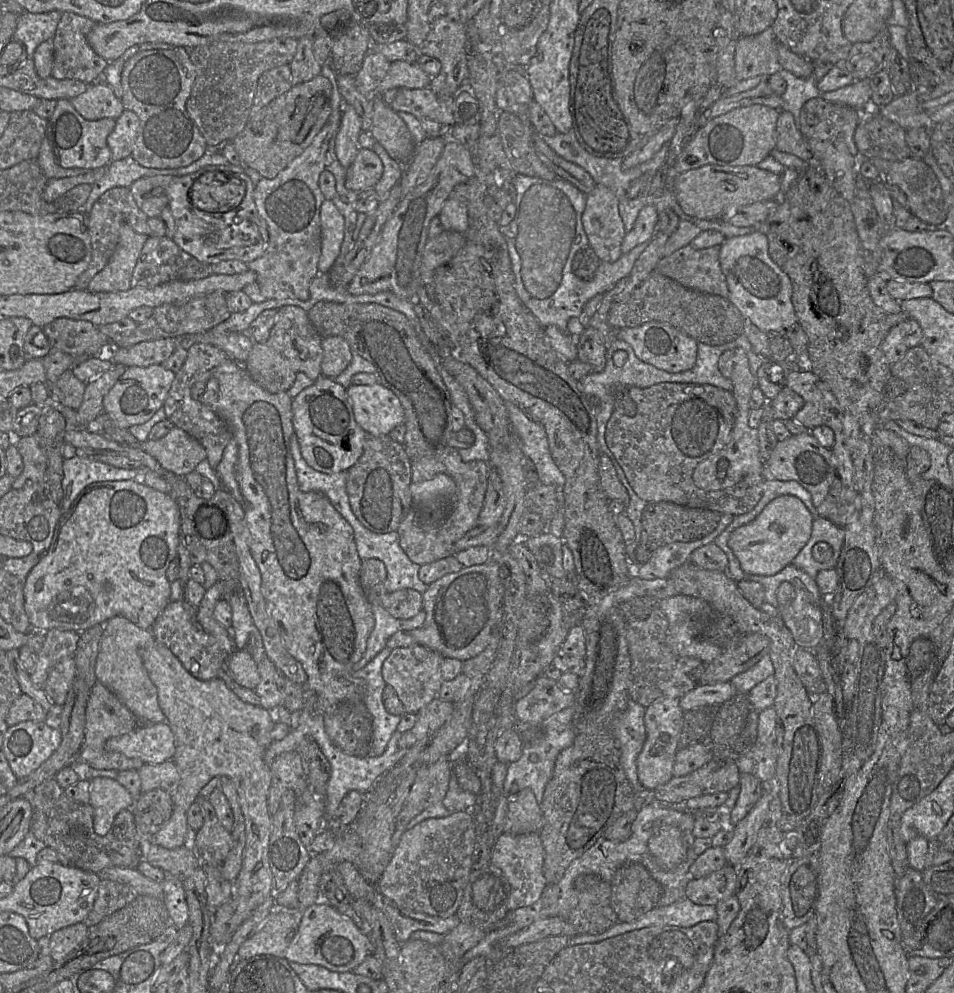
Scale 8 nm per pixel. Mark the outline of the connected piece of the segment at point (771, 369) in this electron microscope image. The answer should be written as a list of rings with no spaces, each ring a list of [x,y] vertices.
[[[795,358],[785,361],[765,360],[757,373],[757,386],[767,401],[772,400],[785,388],[787,377],[799,370]]]

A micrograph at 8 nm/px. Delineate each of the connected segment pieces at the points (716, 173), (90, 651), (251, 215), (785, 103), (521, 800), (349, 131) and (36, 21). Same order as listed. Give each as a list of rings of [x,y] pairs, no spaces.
[[[705,165],[676,177],[673,192],[685,214],[700,220],[723,220],[740,207],[780,196],[778,174],[756,166]]]
[[[96,624],[85,631],[79,632],[79,640],[74,653],[76,668],[72,686],[64,705],[57,709],[57,714],[50,715],[49,718],[50,721],[52,721],[61,731],[61,744],[52,756],[38,769],[33,771],[28,776],[18,779],[16,785],[8,793],[12,800],[23,797],[27,792],[41,784],[43,781],[55,777],[58,771],[65,766],[74,763],[75,758],[77,758],[84,740],[87,703],[92,687],[97,682],[95,675],[95,663],[98,655],[100,639],[103,633],[103,627],[103,624]]]
[[[229,165],[228,171],[234,171],[247,182],[248,188],[241,204],[232,211],[227,213],[208,213],[195,208],[190,202],[190,192],[194,182],[207,172],[215,171],[216,166],[206,166],[197,172],[174,177],[165,191],[168,198],[168,207],[175,220],[175,234],[172,240],[186,253],[196,258],[199,262],[207,265],[213,265],[222,261],[238,260],[248,264],[258,259],[266,250],[269,244],[269,232],[265,222],[260,218],[254,202],[254,184],[246,175],[244,165]]]
[[[814,62],[813,73],[808,78],[800,78],[785,69],[778,71],[787,83],[786,91],[782,95],[780,111],[785,110],[791,112],[799,128],[799,117],[802,107],[810,99],[821,95],[817,84],[833,66],[826,62]]]
[[[522,789],[509,797],[504,833],[539,833],[542,825],[543,816],[540,804],[537,803],[531,789]]]
[[[349,104],[342,106],[340,127],[335,136],[335,153],[341,165],[347,169],[354,161],[358,150],[358,137],[362,133],[361,119]]]
[[[23,11],[18,18],[13,38],[21,41],[32,58],[36,48],[44,41],[54,39],[62,12],[31,13]]]

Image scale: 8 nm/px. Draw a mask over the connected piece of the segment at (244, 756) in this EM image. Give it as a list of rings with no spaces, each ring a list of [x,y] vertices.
[[[156,642],[143,649],[142,661],[151,681],[157,688],[158,703],[164,712],[165,721],[174,734],[176,751],[173,760],[179,772],[179,784],[172,794],[172,815],[165,825],[152,832],[151,841],[166,849],[175,849],[190,844],[192,832],[187,824],[187,811],[191,804],[197,801],[200,790],[214,777],[226,776],[233,782],[243,814],[245,847],[241,870],[233,882],[234,893],[232,897],[214,912],[210,927],[210,938],[214,950],[217,951],[230,940],[249,915],[269,895],[274,894],[273,874],[269,863],[269,841],[273,816],[268,809],[271,771],[269,764],[265,761],[265,753],[272,743],[270,734],[276,718],[272,711],[243,702],[219,677],[208,681],[193,677],[178,658],[160,643]]]

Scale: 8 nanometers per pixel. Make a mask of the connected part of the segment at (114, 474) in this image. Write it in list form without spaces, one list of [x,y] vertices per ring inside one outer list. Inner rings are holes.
[[[79,453],[71,459],[64,459],[61,513],[67,511],[78,494],[90,484],[104,481],[134,480],[136,477],[138,477],[137,471],[105,464],[96,459],[96,456],[85,456]]]

